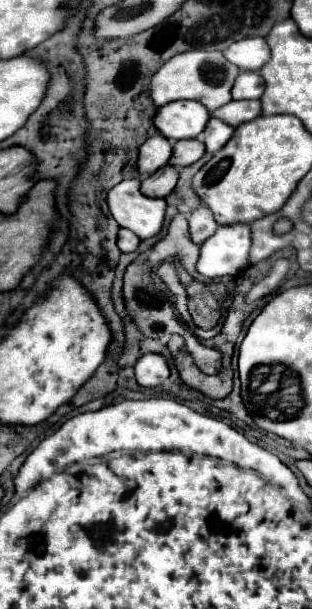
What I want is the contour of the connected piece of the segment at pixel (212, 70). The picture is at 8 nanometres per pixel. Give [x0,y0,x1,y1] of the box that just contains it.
[151,51,239,111]

